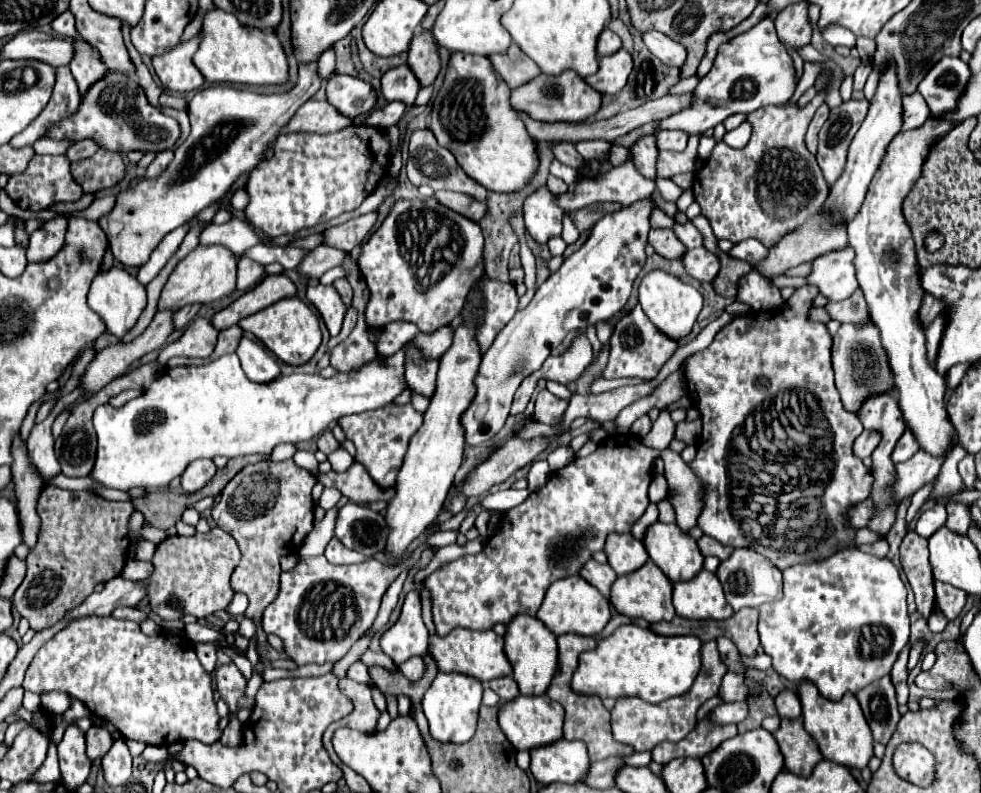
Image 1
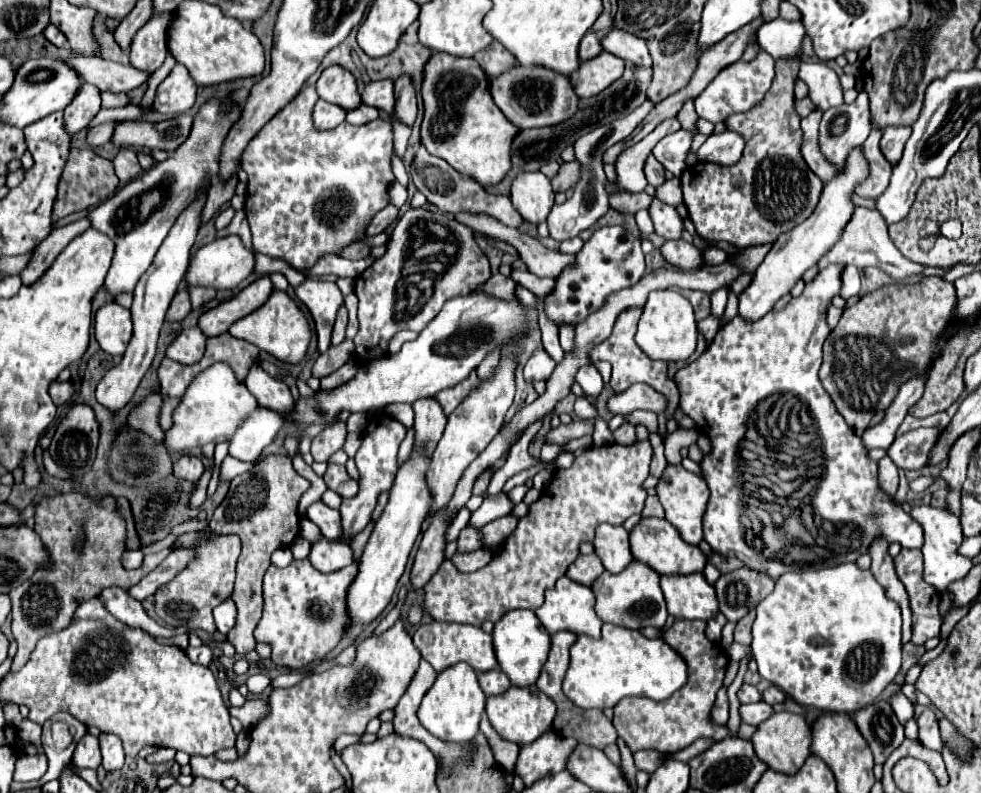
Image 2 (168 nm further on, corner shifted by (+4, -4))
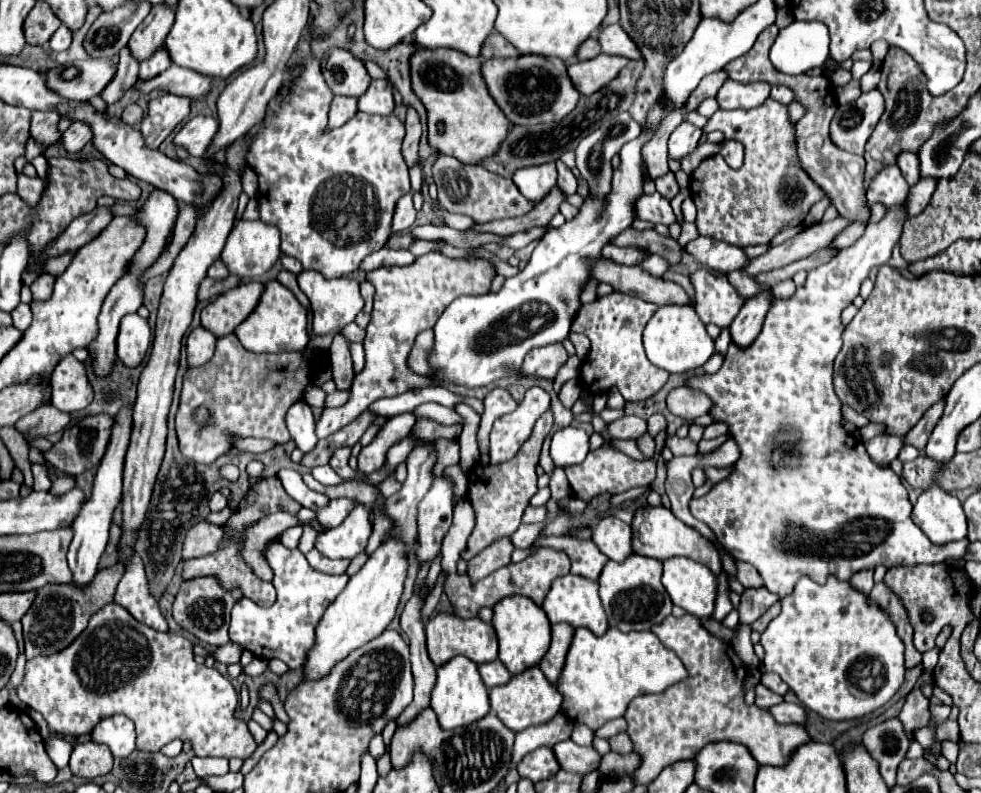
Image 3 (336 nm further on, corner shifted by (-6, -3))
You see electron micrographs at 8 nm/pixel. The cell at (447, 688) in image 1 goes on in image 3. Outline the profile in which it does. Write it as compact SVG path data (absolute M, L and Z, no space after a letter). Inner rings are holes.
M455 656L447 664L437 668L437 684L431 692L431 708L439 718L439 726L445 730L453 730L459 726L469 726L481 718L485 718L491 710L489 692L479 676L477 664L465 656Z

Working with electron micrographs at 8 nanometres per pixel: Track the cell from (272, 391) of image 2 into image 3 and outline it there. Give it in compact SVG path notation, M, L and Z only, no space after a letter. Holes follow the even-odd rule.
M295 404L289 408L287 428L289 428L291 438L295 440L299 450L303 450L303 452L313 450L313 444L317 444L317 436L313 434L315 418L307 404Z

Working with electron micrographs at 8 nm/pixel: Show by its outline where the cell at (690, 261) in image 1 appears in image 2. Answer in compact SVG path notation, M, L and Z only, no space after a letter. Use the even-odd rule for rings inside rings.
M707 249L707 251L703 251L703 255L705 255L705 265L711 265L711 263L723 263L723 261L727 261L727 253L723 251L723 249Z

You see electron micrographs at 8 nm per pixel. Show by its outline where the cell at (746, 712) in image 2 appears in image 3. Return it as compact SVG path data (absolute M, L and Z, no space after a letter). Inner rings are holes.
M781 702L771 706L769 714L775 718L777 724L805 724L805 716L807 716L803 706L791 702Z

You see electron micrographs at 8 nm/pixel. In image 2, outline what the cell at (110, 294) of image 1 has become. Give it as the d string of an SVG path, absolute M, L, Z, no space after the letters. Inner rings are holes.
M111 301L95 313L95 337L101 349L109 355L123 355L133 335L129 309Z

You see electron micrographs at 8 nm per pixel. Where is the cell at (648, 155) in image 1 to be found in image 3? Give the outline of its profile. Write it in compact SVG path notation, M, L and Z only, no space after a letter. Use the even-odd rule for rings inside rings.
M669 170L665 176L659 176L655 178L655 186L657 186L657 192L663 194L665 198L673 198L677 192L679 192L679 186L677 186L677 180L675 180L675 174Z

